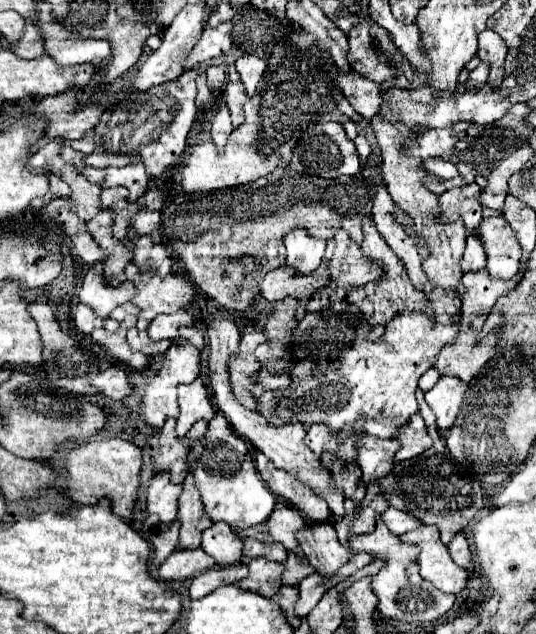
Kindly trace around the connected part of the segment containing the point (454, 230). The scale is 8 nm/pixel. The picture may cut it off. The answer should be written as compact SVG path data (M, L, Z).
M372 118L372 130L376 134L378 146L382 150L382 180L388 188L388 194L392 196L392 200L396 202L398 208L402 208L412 220L414 220L414 234L418 234L420 238L426 240L428 250L430 250L430 258L424 260L424 272L430 278L432 284L442 286L442 288L456 288L458 290L456 303L461 308L462 282L460 282L460 258L464 252L464 242L466 242L466 226L462 224L462 220L456 220L454 224L442 224L442 220L438 220L434 216L434 212L438 212L438 194L432 194L426 188L426 180L436 182L438 178L432 176L430 172L424 170L424 160L414 160L412 156L406 156L402 152L402 140L406 140L406 136L410 136L410 132L414 132L414 128L402 128L402 124L386 124L384 120Z

